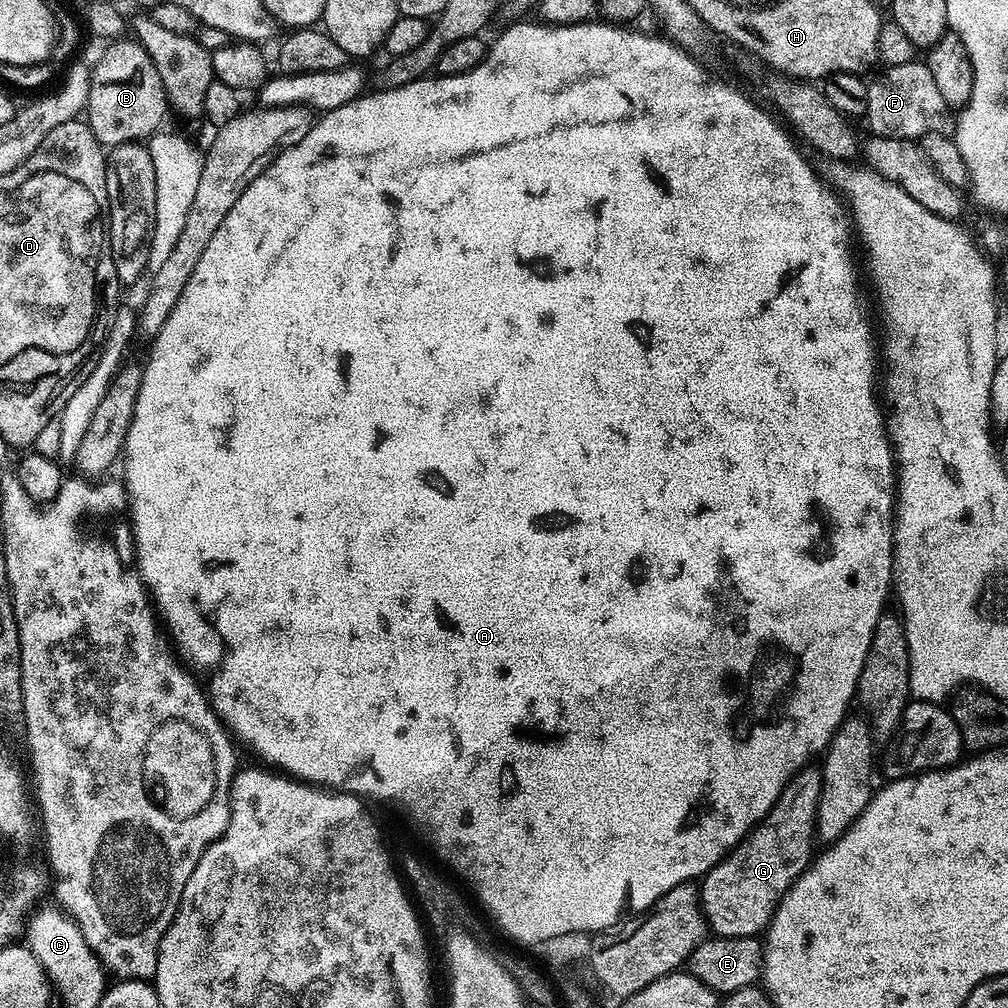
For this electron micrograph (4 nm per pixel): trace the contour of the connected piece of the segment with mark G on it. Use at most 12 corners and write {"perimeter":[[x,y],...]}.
{"perimeter":[[803,768],[699,881],[717,937],[755,936],[813,859]]}

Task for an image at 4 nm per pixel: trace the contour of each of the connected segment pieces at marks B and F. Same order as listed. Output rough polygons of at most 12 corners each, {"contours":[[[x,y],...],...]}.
{"contours":[[[135,39],[92,68],[86,123],[105,146],[165,127],[168,92]],[[915,60],[889,65],[867,90],[879,139],[955,131],[955,117]]]}

